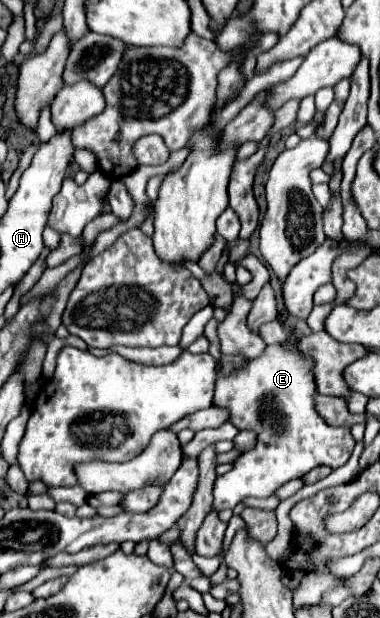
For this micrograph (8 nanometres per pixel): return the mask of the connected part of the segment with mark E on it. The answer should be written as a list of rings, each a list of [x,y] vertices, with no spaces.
[[[284,325],[286,333],[290,335],[294,347],[284,347],[284,345],[268,345],[268,349],[252,359],[244,369],[224,377],[218,371],[218,379],[216,379],[216,391],[214,391],[214,405],[218,407],[226,407],[230,409],[230,421],[238,427],[238,429],[254,429],[258,433],[258,445],[252,451],[242,453],[236,461],[232,471],[228,471],[226,475],[220,475],[216,479],[214,485],[214,509],[222,511],[222,509],[234,509],[236,503],[240,503],[246,497],[270,497],[274,495],[284,483],[306,475],[310,469],[318,467],[318,465],[330,465],[332,469],[342,467],[350,455],[352,449],[356,445],[354,437],[350,435],[348,427],[328,427],[324,423],[324,419],[318,417],[316,409],[314,409],[314,393],[316,393],[316,385],[312,379],[312,363],[308,363],[308,359],[304,359],[298,351],[298,339],[292,335],[292,329],[288,325]]]

